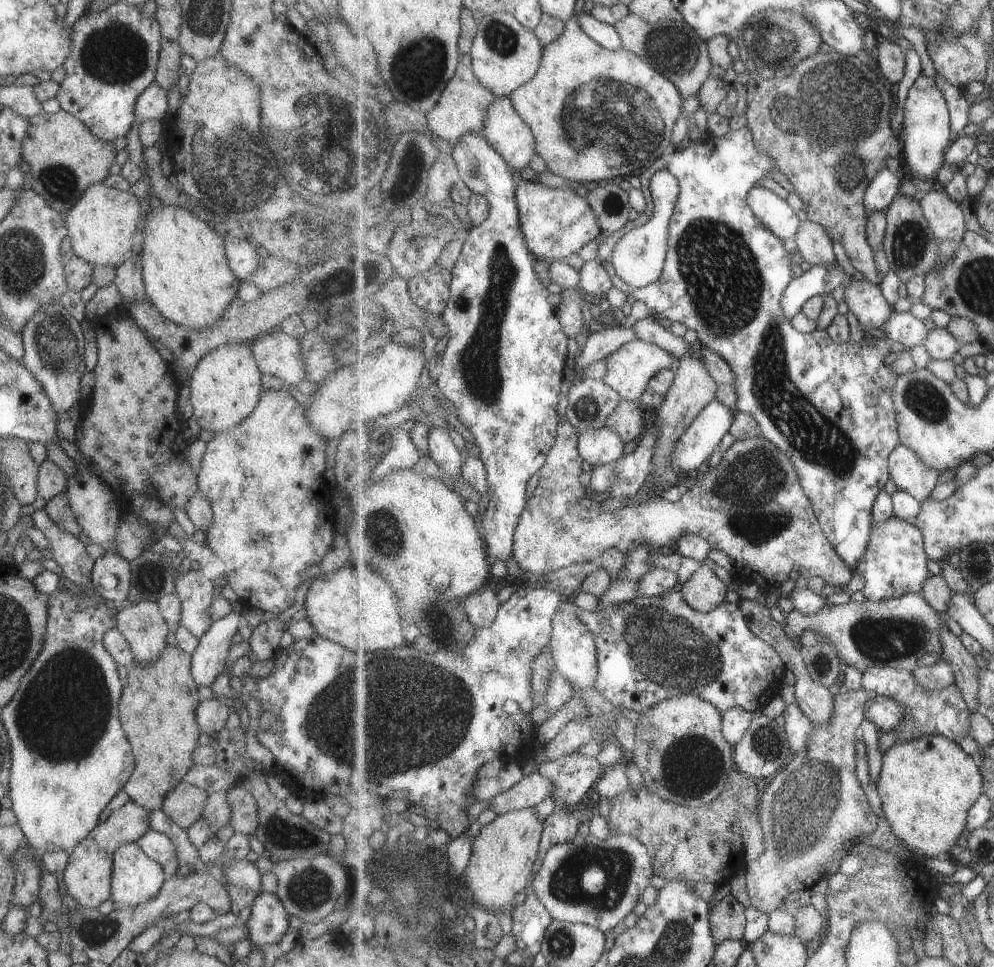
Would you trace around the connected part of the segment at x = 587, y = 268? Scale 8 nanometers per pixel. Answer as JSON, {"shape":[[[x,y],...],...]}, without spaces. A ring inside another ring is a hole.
{"shape":[[[597,259],[583,262],[580,277],[580,290],[592,301],[606,296],[607,292],[614,287],[611,274]]]}

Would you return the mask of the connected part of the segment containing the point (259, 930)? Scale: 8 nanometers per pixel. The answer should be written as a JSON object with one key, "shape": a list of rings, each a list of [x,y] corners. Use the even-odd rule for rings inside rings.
{"shape":[[[263,891],[256,895],[250,906],[250,915],[245,923],[246,938],[256,947],[275,944],[285,934],[288,918],[277,895]]]}

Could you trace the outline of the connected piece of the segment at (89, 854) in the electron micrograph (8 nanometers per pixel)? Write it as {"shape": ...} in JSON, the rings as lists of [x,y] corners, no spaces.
{"shape":[[[130,799],[121,807],[113,810],[111,814],[89,831],[89,834],[79,840],[75,848],[68,853],[68,861],[63,869],[63,880],[69,896],[79,903],[83,908],[97,909],[101,902],[111,896],[110,878],[111,858],[113,852],[123,842],[134,842],[141,838],[149,828],[149,811],[143,806],[135,804]]]}

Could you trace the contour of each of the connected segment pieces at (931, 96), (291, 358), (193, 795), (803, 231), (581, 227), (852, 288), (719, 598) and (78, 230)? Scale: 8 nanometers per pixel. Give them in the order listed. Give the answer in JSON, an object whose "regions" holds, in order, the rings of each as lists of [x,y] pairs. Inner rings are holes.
{"regions":[[[[920,75],[908,90],[900,136],[904,144],[904,160],[911,172],[936,180],[936,174],[945,163],[946,152],[954,141],[955,133],[947,99],[937,86],[935,77]]],[[[279,328],[248,343],[260,374],[275,377],[281,385],[294,389],[298,382],[303,381],[303,356],[299,341],[293,340]]],[[[182,780],[167,790],[161,800],[161,812],[173,822],[186,830],[191,823],[202,816],[207,793],[201,788],[184,783]]],[[[811,219],[803,221],[793,240],[802,258],[812,266],[837,264],[832,236],[822,224]]],[[[521,180],[516,187],[516,195],[523,234],[536,260],[565,261],[591,240],[597,239],[603,231],[599,224],[599,214],[595,214],[587,198],[576,194],[566,182],[565,186],[551,188],[538,181]]],[[[850,278],[844,300],[864,330],[883,329],[885,322],[893,316],[893,306],[887,302],[880,285],[866,278]]],[[[701,564],[679,589],[693,610],[708,613],[723,604],[727,596],[727,587],[713,569]]],[[[103,181],[91,184],[64,217],[71,250],[90,265],[117,266],[118,258],[129,255],[133,232],[143,217],[139,202],[130,191],[107,187]]]]}

